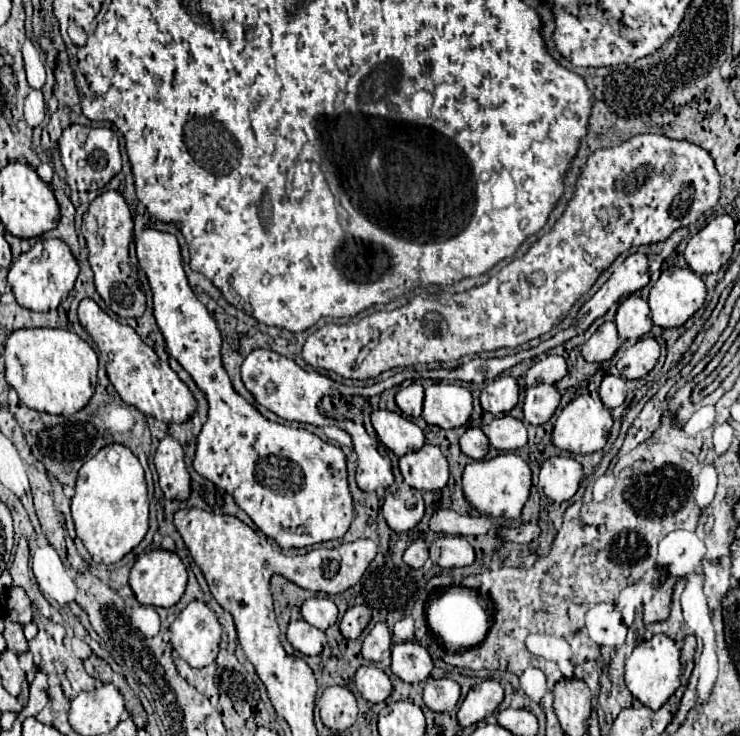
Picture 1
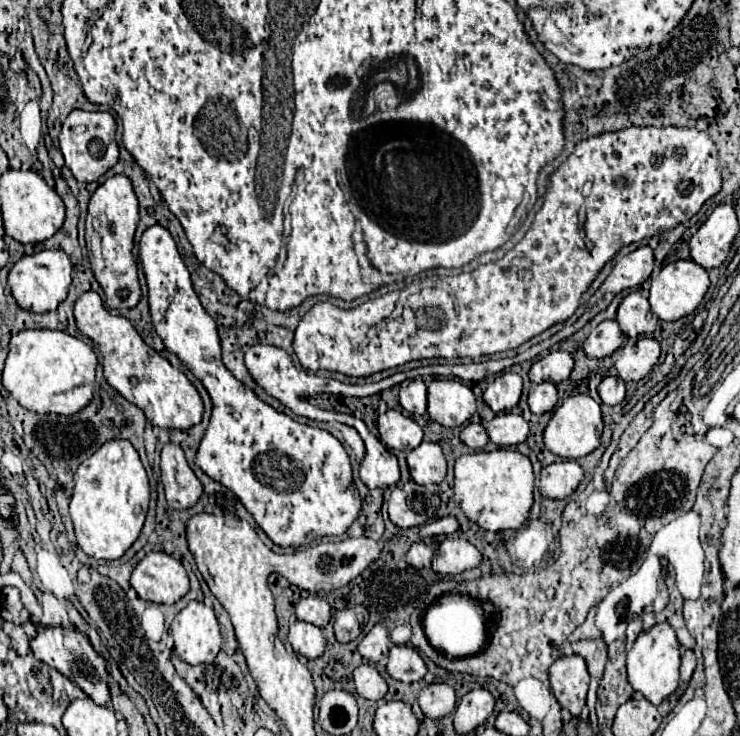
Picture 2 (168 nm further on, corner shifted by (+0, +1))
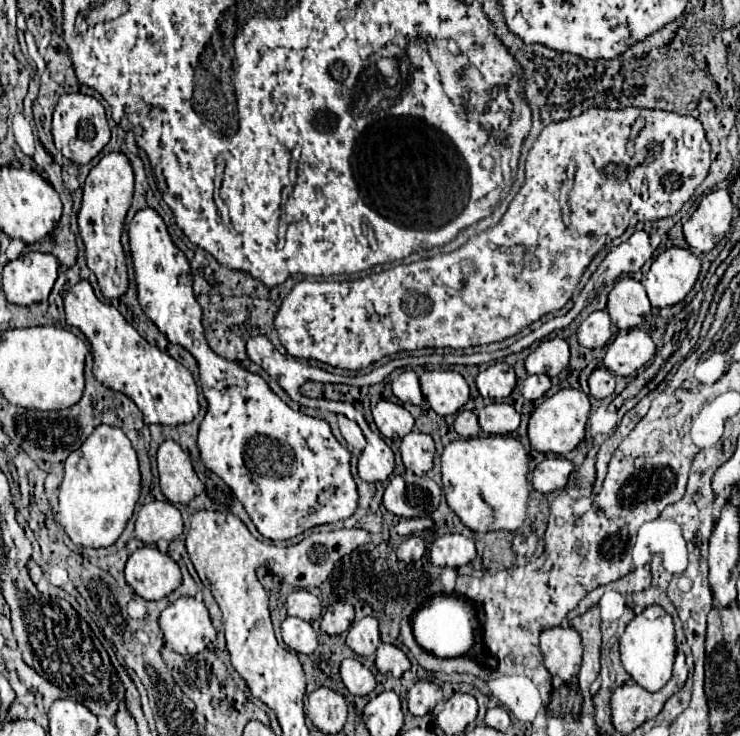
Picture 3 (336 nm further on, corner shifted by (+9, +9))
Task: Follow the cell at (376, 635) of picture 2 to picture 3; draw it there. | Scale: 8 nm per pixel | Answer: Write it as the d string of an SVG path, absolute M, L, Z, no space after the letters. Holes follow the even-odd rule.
M363 617L361 621L353 623L347 633L347 647L351 647L359 657L369 657L377 651L381 645L377 619L375 617Z

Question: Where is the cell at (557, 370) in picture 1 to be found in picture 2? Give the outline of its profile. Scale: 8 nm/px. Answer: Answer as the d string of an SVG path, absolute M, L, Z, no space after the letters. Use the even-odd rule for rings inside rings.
M552 351L532 365L528 377L534 385L544 383L544 381L560 383L570 375L572 365L574 365L574 361L568 351Z

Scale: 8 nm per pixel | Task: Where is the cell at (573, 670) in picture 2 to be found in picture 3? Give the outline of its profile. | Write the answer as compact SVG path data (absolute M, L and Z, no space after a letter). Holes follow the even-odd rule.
M551 627L541 631L541 653L549 673L569 683L581 665L581 637L573 627Z

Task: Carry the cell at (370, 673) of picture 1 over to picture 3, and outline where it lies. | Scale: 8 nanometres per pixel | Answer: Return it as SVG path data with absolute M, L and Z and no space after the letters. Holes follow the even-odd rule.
M345 659L339 667L339 673L345 687L353 695L369 695L375 689L373 673L367 667L363 667L357 659Z

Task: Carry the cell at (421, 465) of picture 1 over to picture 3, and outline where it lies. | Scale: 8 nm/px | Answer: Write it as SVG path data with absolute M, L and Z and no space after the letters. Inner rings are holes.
M413 429L401 441L403 463L415 475L425 475L433 467L433 455L435 455L435 443L433 443L431 435L421 433L419 429Z

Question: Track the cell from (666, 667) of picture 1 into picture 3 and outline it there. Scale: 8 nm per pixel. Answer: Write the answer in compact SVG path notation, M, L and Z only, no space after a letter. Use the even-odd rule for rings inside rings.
M649 605L645 607L643 613L639 613L625 629L625 633L619 639L621 645L621 661L625 671L647 691L659 691L669 679L671 679L671 669L675 661L675 629L673 629L673 619L671 615L659 607L659 605Z

